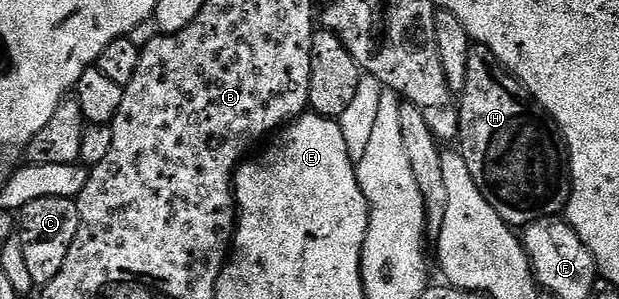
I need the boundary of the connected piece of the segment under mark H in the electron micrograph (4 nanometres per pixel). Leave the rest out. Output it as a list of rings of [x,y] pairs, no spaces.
[[[482,46],[469,54],[467,77],[458,106],[458,139],[463,140],[461,151],[465,162],[469,162],[473,182],[477,182],[489,206],[493,206],[504,222],[512,226],[526,226],[534,220],[559,216],[571,197],[571,165],[563,133],[559,131],[558,124],[532,100],[527,87]]]

